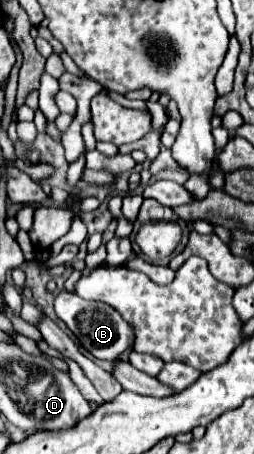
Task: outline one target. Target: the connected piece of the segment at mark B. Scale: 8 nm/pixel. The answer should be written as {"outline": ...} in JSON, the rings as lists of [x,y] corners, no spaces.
{"outline":[[[61,291],[55,297],[55,313],[57,317],[77,335],[79,343],[97,359],[103,361],[117,361],[121,353],[133,347],[133,327],[119,317],[119,313],[101,301],[85,301],[75,293]]]}

